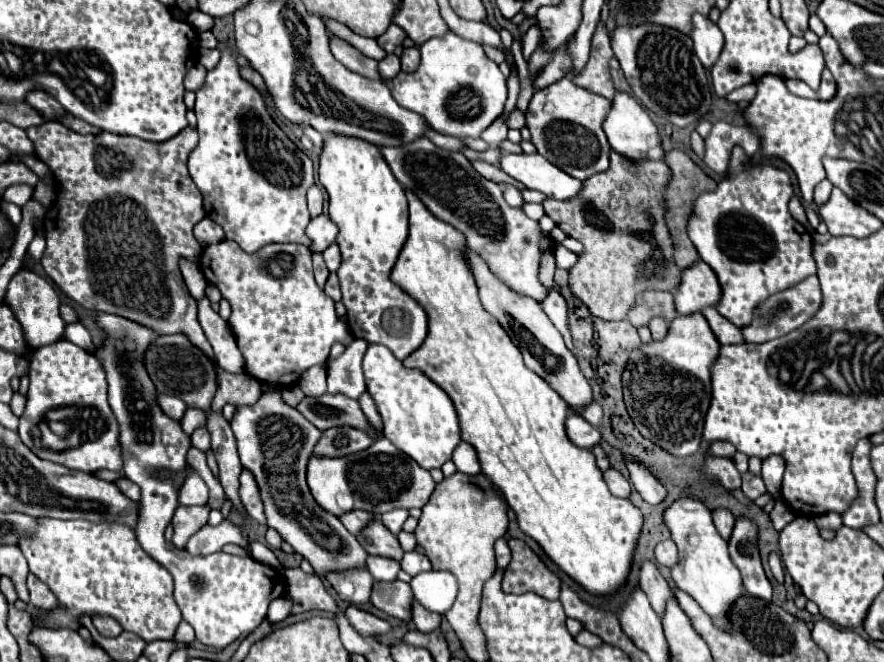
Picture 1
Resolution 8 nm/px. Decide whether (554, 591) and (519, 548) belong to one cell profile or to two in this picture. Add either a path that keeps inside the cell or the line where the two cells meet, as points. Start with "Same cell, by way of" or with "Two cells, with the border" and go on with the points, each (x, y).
Same cell, by way of (542, 569)

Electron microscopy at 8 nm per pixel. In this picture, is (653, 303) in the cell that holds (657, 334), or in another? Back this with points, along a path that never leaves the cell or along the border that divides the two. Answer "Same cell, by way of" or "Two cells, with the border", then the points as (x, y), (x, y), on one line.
Two cells, with the border (647, 326), (648, 322), (650, 322), (650, 320), (655, 317), (665, 318), (667, 320), (667, 323), (669, 323)

